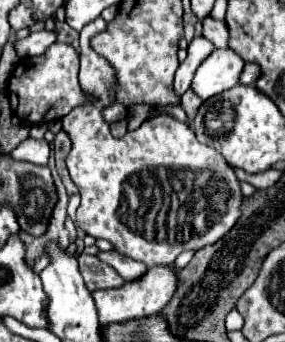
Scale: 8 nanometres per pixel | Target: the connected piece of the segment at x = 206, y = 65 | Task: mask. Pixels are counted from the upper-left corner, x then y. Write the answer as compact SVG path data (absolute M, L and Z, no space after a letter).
M216 49L202 61L190 87L200 99L208 99L238 85L242 69L244 59L234 49Z

